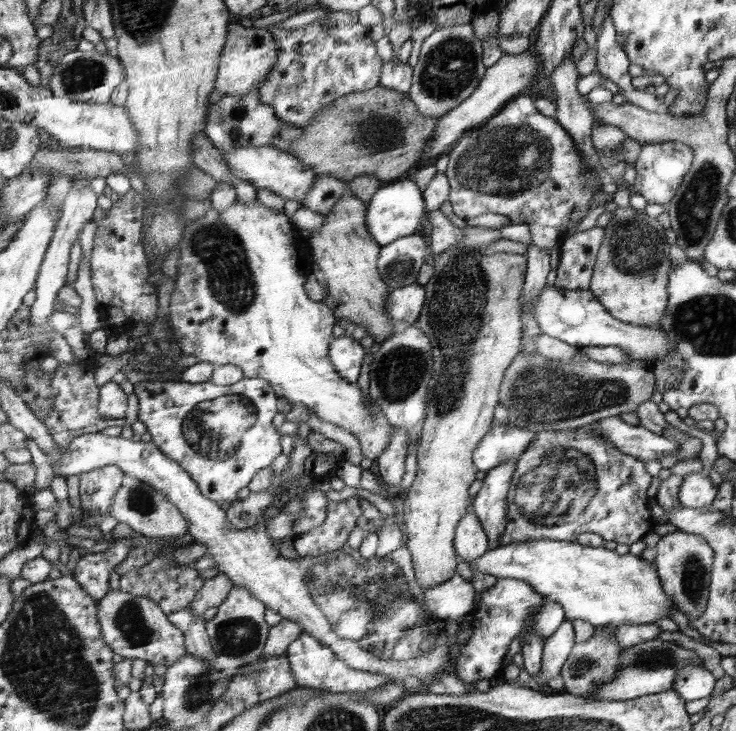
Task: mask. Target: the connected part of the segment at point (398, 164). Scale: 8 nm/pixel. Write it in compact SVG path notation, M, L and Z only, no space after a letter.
M378 86L366 92L354 92L338 99L331 106L325 106L314 115L314 122L302 128L302 136L290 143L292 154L304 167L310 168L316 175L334 176L346 184L358 176L376 176L380 180L396 181L410 168L415 167L424 156L426 147L433 142L438 119L424 116L407 94Z

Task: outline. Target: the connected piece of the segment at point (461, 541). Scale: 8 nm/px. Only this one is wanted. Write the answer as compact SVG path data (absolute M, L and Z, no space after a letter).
M472 508L457 525L456 548L458 556L462 556L463 562L469 564L482 558L490 550L489 537Z

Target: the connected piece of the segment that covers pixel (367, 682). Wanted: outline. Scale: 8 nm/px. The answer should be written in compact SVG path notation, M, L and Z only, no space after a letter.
M309 633L300 634L298 639L288 646L285 655L292 664L298 687L322 689L335 694L340 692L366 694L366 692L374 692L374 690L378 690L378 688L382 688L384 684L390 682L388 675L356 671L350 668L345 660L338 659L328 645L321 644L316 637L310 636Z

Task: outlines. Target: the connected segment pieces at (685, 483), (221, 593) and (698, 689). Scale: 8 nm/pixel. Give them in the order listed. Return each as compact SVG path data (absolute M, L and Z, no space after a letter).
M699 473L687 475L680 485L678 491L678 501L687 508L710 508L716 498L720 485L716 483L716 478L701 476Z
M223 573L210 578L210 580L203 580L201 583L202 588L189 605L190 609L194 611L194 615L200 615L210 607L220 606L228 598L228 594L234 586L230 578L227 578Z
M690 664L680 668L677 678L674 679L673 688L686 702L700 700L712 696L717 679L700 664Z

